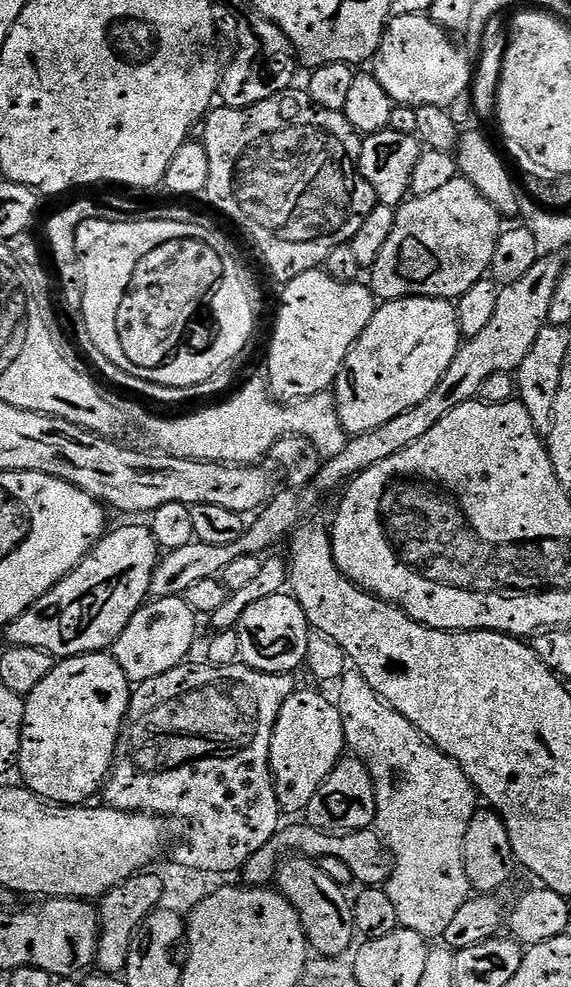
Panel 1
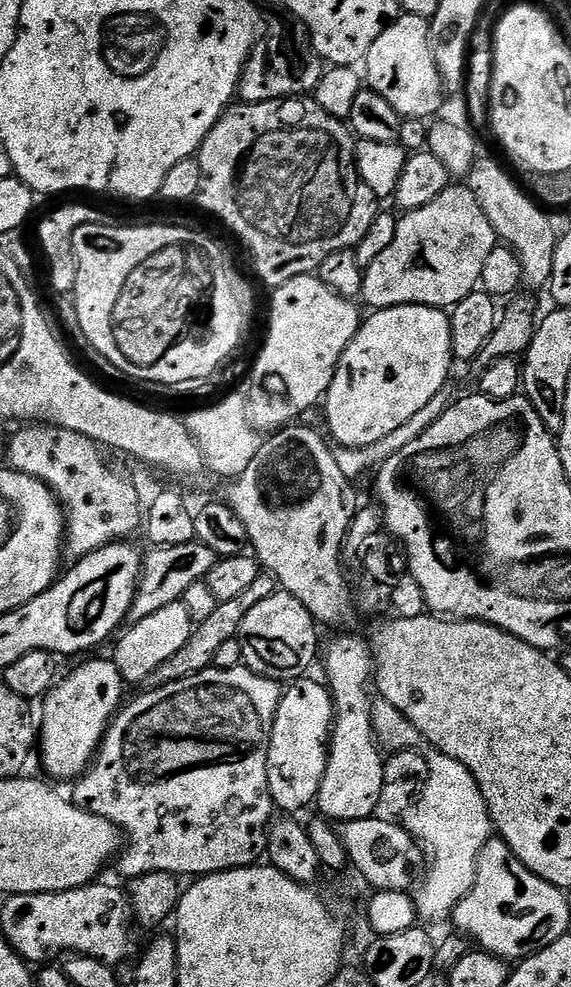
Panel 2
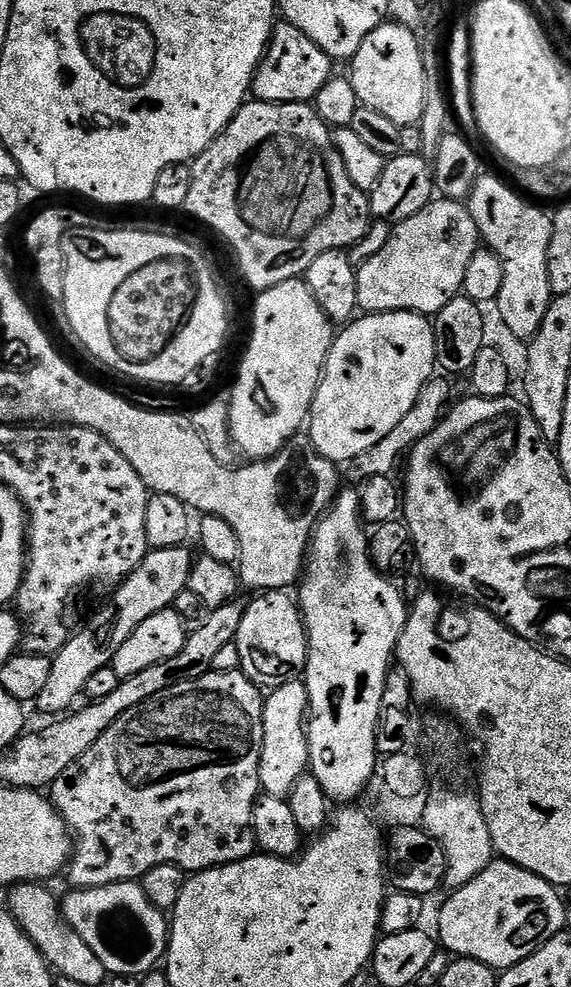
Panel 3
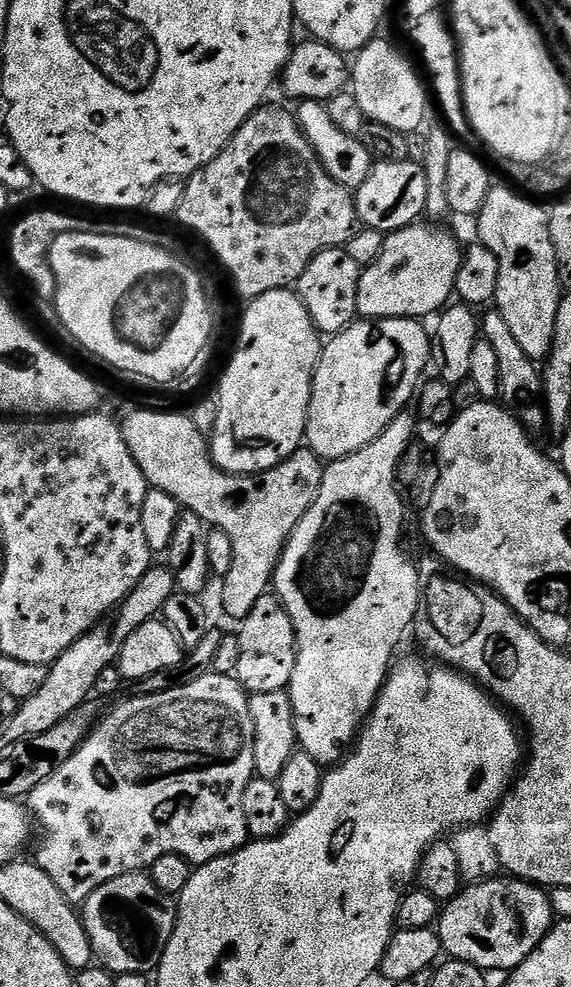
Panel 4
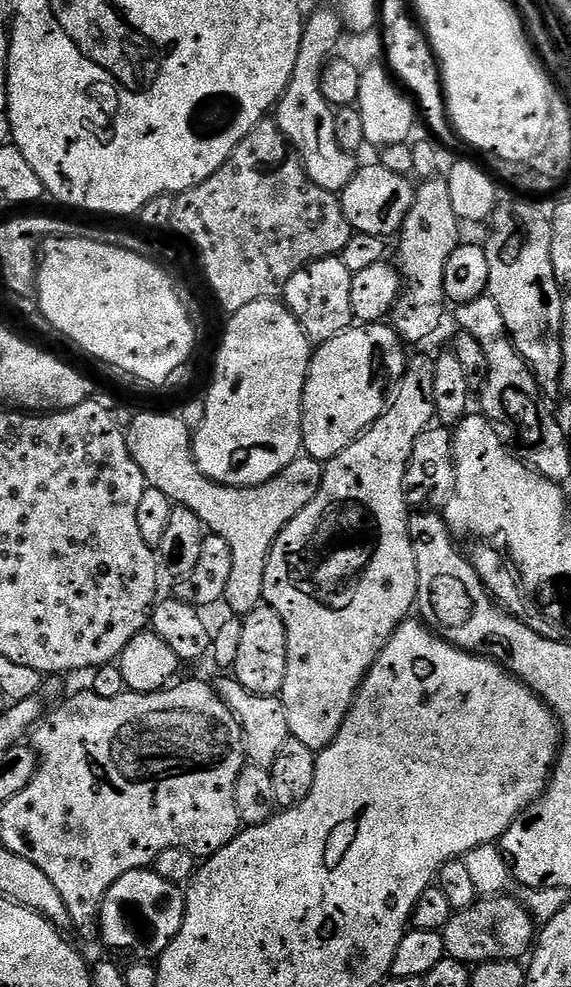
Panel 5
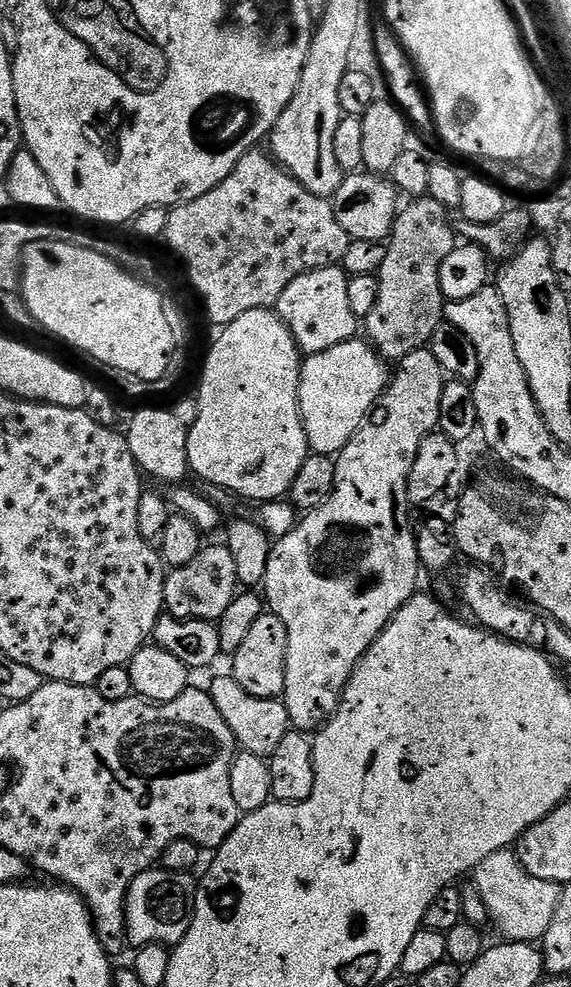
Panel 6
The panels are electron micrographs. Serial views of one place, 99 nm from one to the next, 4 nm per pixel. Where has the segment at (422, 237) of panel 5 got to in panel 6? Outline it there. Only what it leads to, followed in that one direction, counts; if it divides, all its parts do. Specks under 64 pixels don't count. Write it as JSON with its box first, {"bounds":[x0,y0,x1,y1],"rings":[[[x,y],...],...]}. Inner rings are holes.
{"bounds":[366,196,458,362],"rings":[[[421,196],[407,201],[408,205],[399,209],[392,227],[392,235],[386,241],[386,262],[382,262],[376,286],[376,301],[366,317],[368,336],[373,348],[388,362],[399,362],[414,350],[425,347],[431,341],[434,330],[438,330],[445,319],[446,303],[440,285],[442,262],[446,262],[446,254],[450,254],[458,246],[458,232],[448,221],[449,209],[443,208],[432,197]]]}

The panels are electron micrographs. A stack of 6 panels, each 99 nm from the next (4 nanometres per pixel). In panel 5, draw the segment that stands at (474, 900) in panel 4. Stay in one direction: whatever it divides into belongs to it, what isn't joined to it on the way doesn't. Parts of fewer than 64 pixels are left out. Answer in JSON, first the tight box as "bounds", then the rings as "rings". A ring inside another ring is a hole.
{"bounds":[442,894,538,966],"rings":[[[501,894],[477,899],[475,904],[471,904],[466,910],[456,912],[450,918],[450,922],[442,933],[444,937],[444,950],[451,959],[461,960],[463,964],[469,966],[479,966],[492,961],[519,961],[519,956],[527,957],[534,944],[534,937],[538,928],[534,923],[531,911],[524,908],[516,900],[511,900],[511,895]]]}

